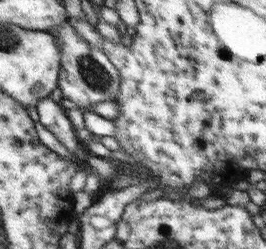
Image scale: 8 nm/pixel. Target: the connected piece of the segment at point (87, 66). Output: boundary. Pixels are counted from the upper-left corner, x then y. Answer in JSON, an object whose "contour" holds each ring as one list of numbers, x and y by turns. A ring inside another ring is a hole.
{"contour":[[71,22,63,27,51,31,60,40,60,46,64,50,63,70,60,76,60,88,65,96,73,102,77,102,83,108,93,108,101,102,115,102,121,96,122,76,119,67,110,60,105,51,92,48,79,34]]}

